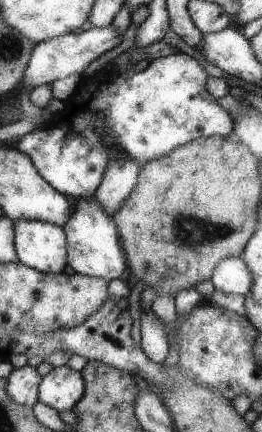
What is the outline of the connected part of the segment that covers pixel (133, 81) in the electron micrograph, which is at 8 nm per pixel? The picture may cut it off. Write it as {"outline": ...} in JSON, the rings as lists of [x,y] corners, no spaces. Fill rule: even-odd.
{"outline":[[[177,51],[165,57],[153,59],[145,69],[141,70],[141,72],[137,72],[137,74],[133,74],[133,76],[131,75],[125,78],[125,76],[123,76],[124,71],[126,70],[120,70],[118,68],[110,70],[103,69],[92,77],[84,78],[75,89],[75,92],[72,92],[71,99],[65,103],[65,108],[61,113],[57,113],[54,116],[54,122],[46,123],[43,127],[33,129],[29,133],[19,136],[16,149],[30,158],[30,161],[34,163],[34,166],[38,169],[38,173],[46,179],[47,183],[50,183],[51,188],[66,195],[72,201],[77,198],[91,198],[102,180],[102,174],[105,172],[106,166],[109,165],[110,158],[113,157],[115,153],[123,151],[132,159],[135,159],[139,166],[141,166],[145,161],[162,157],[164,154],[173,152],[178,146],[199,137],[210,137],[211,135],[231,137],[233,129],[232,118],[229,113],[223,110],[223,107],[217,105],[215,99],[209,95],[209,92],[205,89],[205,80],[207,80],[208,75],[197,59]]]}

